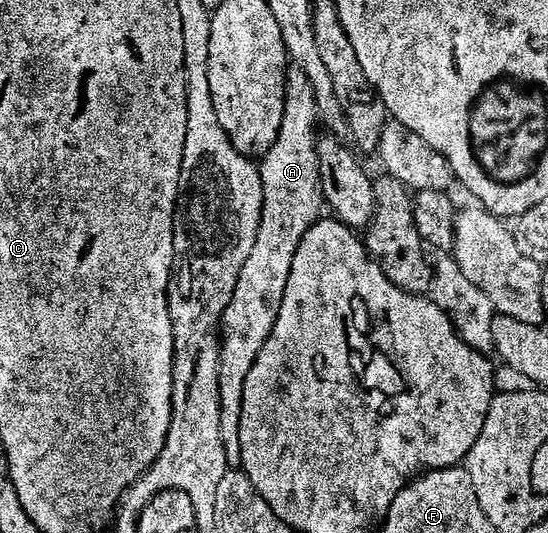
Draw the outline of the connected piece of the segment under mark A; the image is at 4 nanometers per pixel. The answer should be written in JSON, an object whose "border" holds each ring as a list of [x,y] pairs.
{"border":[[[292,61],[287,68],[287,80],[283,85],[283,119],[281,120],[281,128],[277,134],[277,140],[273,140],[273,148],[269,148],[269,152],[265,152],[261,156],[258,163],[259,175],[263,184],[263,207],[261,208],[261,220],[257,228],[257,240],[253,240],[253,252],[249,252],[249,257],[245,259],[245,264],[241,264],[241,276],[237,276],[237,284],[233,288],[233,296],[229,300],[229,304],[223,313],[223,321],[221,323],[221,341],[219,344],[219,387],[221,388],[221,440],[225,444],[225,456],[227,457],[228,467],[235,468],[241,463],[241,436],[239,435],[239,421],[241,420],[241,400],[243,399],[243,389],[245,388],[245,376],[249,376],[249,368],[253,368],[253,360],[257,356],[257,352],[261,352],[261,344],[265,344],[265,340],[269,336],[269,332],[273,328],[273,324],[277,320],[277,312],[281,308],[281,300],[285,296],[285,284],[289,280],[289,272],[293,264],[293,256],[297,252],[297,248],[301,244],[301,240],[305,236],[307,229],[316,222],[320,217],[319,205],[324,205],[323,190],[319,187],[319,160],[315,151],[317,141],[317,133],[315,134],[315,120],[317,122],[317,107],[315,98],[315,86],[313,79],[307,75],[307,70],[301,63]]]}

